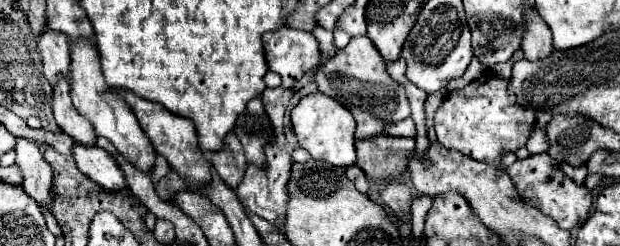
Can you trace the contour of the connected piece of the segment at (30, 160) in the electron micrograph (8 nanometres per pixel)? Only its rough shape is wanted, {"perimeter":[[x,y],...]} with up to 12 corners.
{"perimeter":[[17,139],[23,189],[45,209],[53,207],[53,169],[39,145]]}

